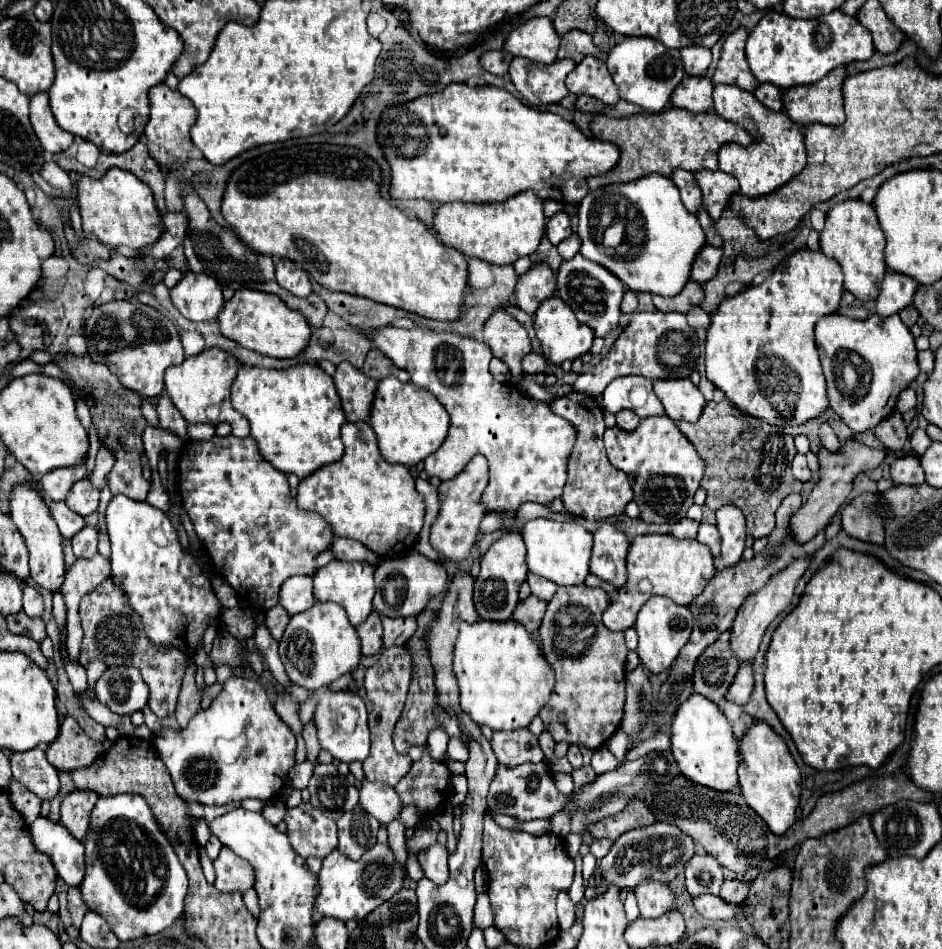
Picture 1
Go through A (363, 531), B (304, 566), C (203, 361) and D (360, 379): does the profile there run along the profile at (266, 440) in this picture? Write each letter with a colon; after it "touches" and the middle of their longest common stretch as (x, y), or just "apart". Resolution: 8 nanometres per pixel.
A: touches (334, 461)
B: touches (265, 458)
C: touches (232, 405)
D: touches (339, 398)

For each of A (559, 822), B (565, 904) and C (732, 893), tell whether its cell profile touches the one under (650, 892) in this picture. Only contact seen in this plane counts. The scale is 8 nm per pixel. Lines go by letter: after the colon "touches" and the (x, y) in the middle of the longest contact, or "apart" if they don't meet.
A: apart
B: apart
C: apart

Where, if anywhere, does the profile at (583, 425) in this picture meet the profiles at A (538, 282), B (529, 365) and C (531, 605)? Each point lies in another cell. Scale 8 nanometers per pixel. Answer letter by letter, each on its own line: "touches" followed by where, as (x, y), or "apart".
A: apart
B: apart
C: apart

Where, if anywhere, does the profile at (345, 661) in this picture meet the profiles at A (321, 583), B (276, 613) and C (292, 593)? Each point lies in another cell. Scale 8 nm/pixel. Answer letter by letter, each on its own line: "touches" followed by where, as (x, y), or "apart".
A: touches (342, 608)
B: touches (284, 629)
C: touches (304, 610)

